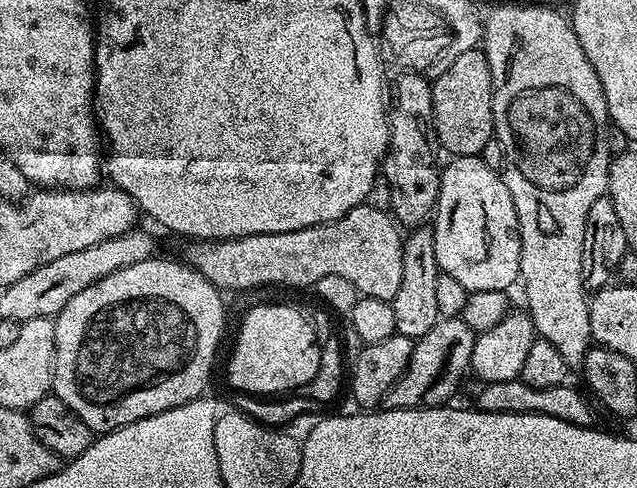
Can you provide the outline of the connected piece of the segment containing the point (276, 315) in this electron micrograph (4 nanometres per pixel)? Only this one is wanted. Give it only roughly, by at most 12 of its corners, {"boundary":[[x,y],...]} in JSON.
{"boundary":[[302,310],[244,317],[227,363],[239,393],[302,389],[320,346]]}

